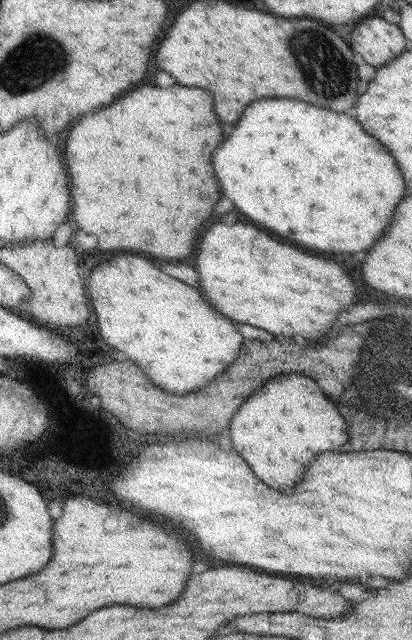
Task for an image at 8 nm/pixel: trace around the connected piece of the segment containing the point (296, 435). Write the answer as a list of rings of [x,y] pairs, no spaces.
[[[287,373],[267,380],[231,419],[229,437],[237,453],[249,463],[253,473],[279,491],[303,478],[309,461],[323,451],[335,451],[349,439],[344,417],[318,383],[303,374]]]

